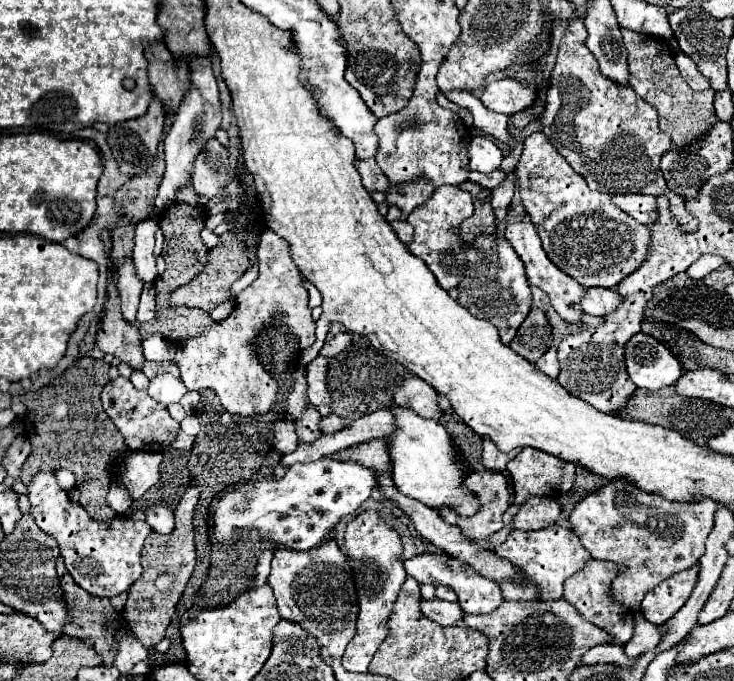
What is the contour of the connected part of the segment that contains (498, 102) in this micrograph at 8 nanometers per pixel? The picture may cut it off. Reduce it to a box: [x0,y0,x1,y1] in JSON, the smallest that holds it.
[480,77,538,115]

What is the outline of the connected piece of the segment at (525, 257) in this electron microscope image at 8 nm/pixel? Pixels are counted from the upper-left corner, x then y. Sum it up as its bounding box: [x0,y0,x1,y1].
[506,217,586,325]

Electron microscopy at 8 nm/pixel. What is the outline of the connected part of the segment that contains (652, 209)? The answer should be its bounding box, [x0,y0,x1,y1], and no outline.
[614,195,658,225]

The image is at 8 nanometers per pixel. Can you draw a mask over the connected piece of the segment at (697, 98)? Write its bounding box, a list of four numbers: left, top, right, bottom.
[620,27,718,149]

